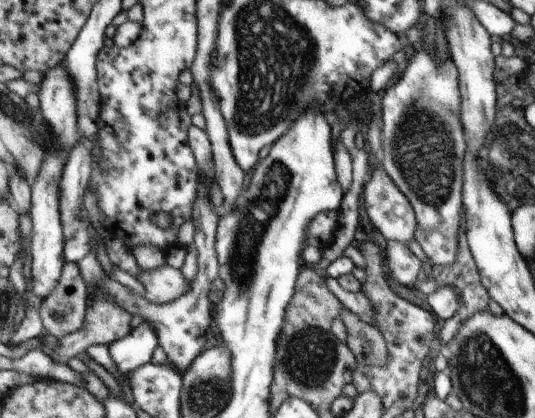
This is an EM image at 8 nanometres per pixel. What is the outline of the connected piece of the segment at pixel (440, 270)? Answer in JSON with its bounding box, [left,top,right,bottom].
[431,210,490,317]

